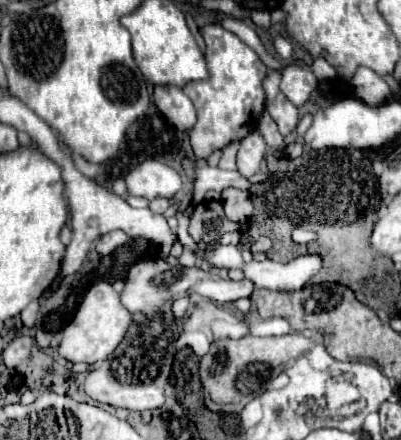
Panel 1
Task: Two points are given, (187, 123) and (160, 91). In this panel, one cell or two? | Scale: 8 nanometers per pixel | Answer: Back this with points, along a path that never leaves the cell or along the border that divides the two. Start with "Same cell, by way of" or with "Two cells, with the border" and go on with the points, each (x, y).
Same cell, by way of (181, 119)

